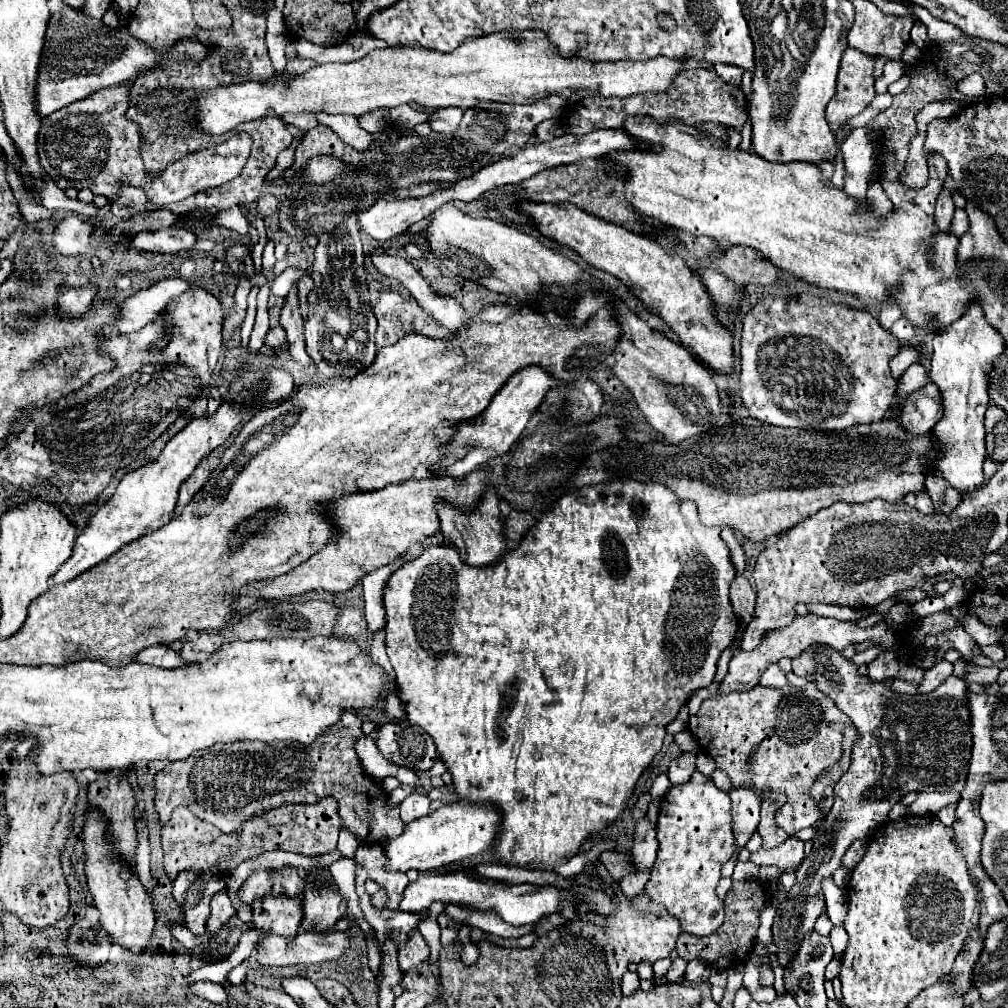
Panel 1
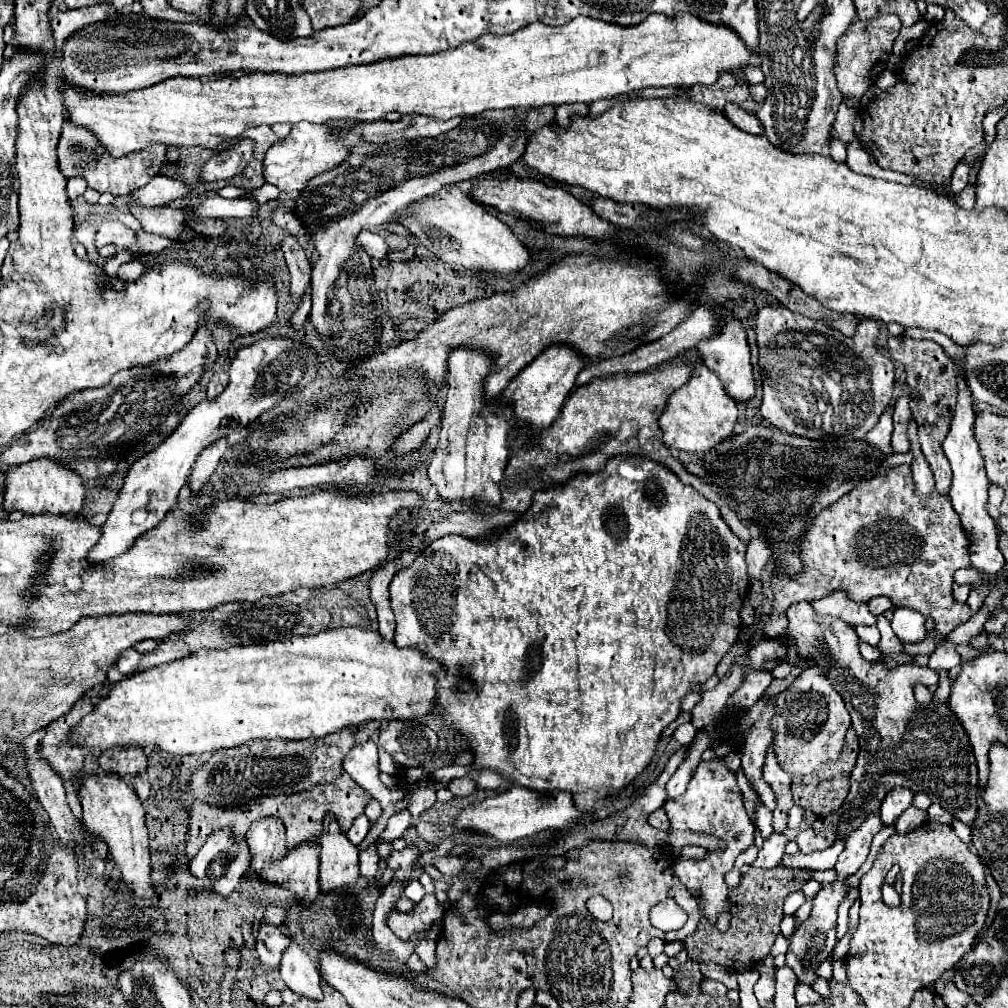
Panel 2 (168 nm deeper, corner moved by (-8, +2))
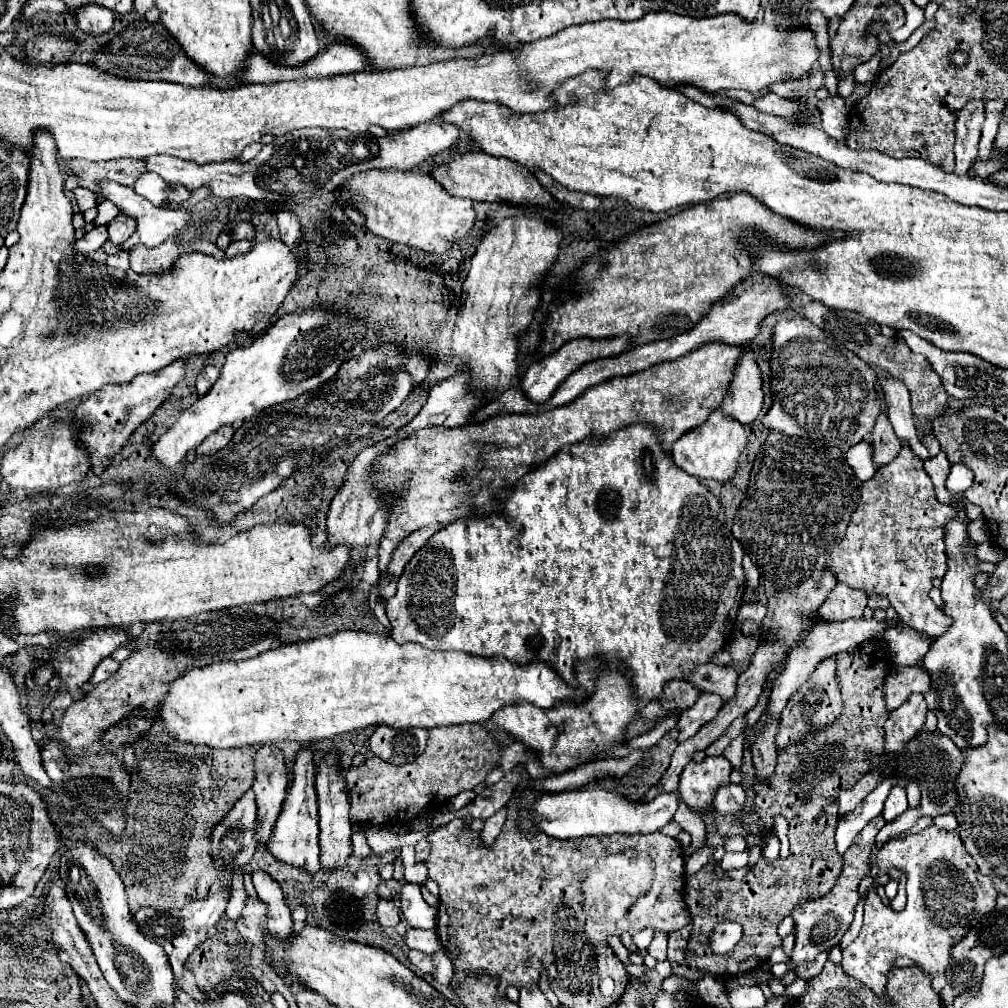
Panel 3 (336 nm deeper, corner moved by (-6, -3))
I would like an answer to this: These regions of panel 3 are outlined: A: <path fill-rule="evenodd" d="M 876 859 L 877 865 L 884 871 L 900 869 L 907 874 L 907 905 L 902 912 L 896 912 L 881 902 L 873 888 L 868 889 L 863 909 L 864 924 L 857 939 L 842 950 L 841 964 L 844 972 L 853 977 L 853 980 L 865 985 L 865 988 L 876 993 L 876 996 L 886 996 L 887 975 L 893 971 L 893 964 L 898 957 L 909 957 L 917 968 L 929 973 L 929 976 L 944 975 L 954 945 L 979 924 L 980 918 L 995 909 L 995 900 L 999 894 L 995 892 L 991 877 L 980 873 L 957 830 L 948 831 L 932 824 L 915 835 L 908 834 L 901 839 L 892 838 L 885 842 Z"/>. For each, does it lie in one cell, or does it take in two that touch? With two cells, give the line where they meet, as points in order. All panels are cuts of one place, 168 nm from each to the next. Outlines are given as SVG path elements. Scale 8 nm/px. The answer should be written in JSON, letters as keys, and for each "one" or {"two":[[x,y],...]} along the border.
{"A":"one"}

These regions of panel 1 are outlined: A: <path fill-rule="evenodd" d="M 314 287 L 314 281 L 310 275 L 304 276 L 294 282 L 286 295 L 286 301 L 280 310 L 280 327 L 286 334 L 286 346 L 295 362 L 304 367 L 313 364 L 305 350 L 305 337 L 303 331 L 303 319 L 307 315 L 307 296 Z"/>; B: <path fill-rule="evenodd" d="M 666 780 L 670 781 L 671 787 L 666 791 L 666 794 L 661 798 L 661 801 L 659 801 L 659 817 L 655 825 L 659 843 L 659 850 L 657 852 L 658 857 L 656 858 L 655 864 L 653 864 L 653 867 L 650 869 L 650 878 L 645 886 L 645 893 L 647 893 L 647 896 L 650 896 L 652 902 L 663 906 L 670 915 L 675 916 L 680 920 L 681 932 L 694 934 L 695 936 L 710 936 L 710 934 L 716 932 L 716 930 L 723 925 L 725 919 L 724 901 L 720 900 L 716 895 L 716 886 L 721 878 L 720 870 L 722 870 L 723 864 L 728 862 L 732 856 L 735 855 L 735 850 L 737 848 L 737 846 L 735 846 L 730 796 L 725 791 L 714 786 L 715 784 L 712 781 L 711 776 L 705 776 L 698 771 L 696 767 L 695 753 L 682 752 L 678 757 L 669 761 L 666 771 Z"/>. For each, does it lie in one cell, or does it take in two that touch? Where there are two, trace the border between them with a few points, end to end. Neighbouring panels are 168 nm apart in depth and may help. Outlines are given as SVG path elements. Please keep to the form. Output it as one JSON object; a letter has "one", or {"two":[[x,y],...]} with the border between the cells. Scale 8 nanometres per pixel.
{"A":{"two":[[297,282],[296,291],[299,309],[304,317]]},"B":{"two":[[697,769],[685,782],[671,785]]}}

